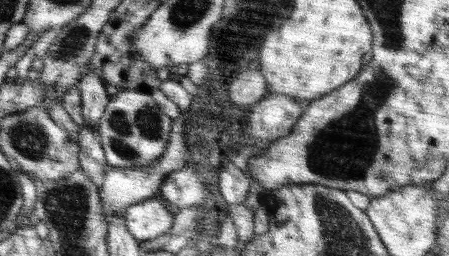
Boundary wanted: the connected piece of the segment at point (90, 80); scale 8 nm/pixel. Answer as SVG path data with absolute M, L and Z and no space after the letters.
M89 71L82 76L77 88L82 101L83 122L98 131L99 119L111 98L107 93L103 75L99 71Z

